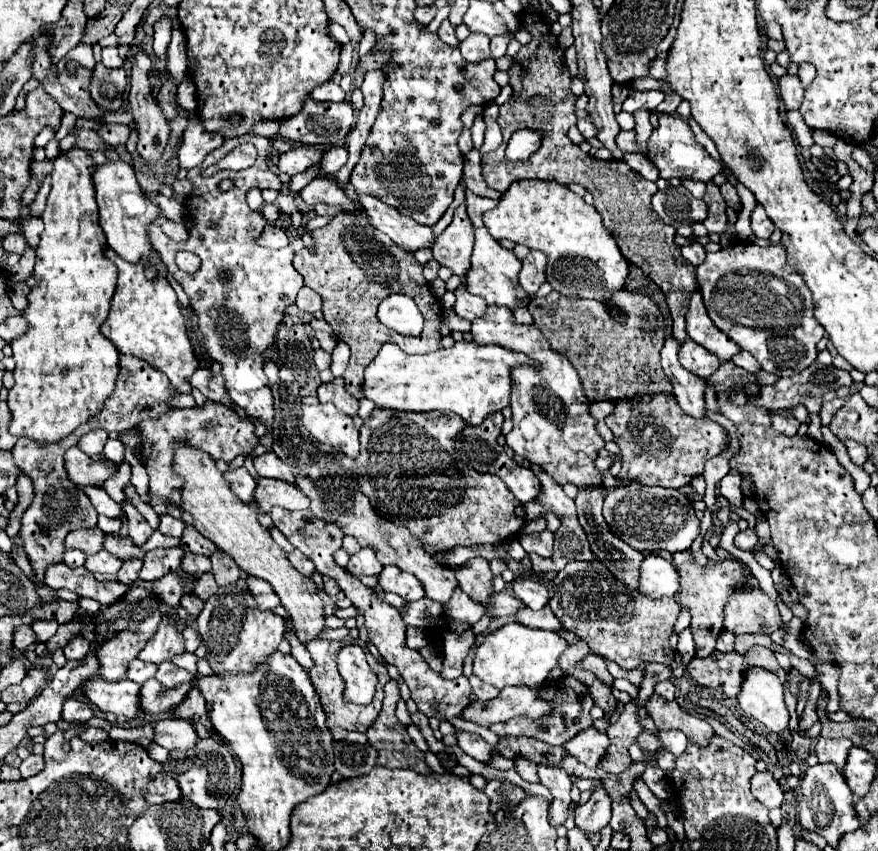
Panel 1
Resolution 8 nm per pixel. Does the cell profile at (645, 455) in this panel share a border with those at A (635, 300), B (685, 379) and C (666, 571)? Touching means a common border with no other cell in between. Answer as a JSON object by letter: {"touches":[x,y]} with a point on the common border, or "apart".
{"A":{"touches":[643,394]},"B":{"touches":[682,408]},"C":"apart"}

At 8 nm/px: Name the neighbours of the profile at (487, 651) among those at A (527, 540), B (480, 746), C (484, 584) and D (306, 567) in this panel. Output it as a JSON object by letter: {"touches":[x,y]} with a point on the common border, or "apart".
{"A":"apart","B":"apart","C":"apart","D":"apart"}

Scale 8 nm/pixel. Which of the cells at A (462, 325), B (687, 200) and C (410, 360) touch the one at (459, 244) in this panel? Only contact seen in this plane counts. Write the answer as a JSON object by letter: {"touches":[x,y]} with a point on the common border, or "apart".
{"A":"apart","B":"apart","C":"apart"}

